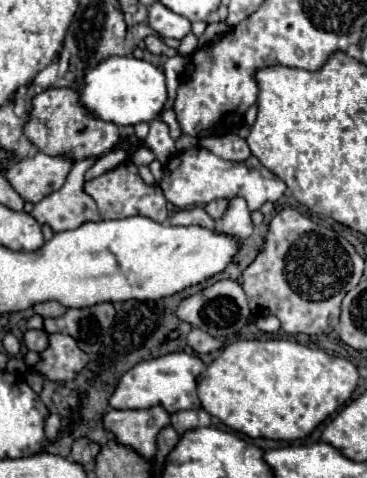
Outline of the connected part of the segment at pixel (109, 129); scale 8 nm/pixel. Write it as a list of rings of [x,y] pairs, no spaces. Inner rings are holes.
[[[47,88],[37,94],[31,102],[29,120],[25,122],[25,136],[47,156],[61,156],[73,162],[85,158],[103,158],[117,148],[119,128],[117,124],[105,124],[103,120],[93,120],[87,112],[81,112],[77,104],[75,88]]]

